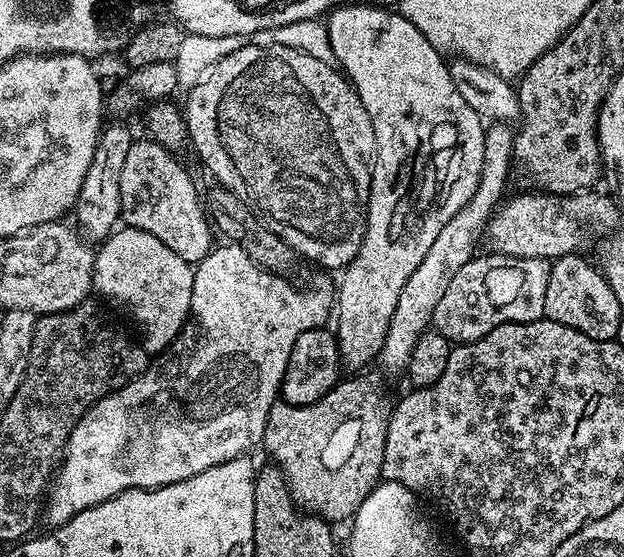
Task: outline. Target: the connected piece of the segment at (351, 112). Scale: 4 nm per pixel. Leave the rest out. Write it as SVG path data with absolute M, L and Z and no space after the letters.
M245 44L215 63L190 89L185 95L184 117L189 145L194 145L195 152L210 169L213 181L236 192L295 254L338 272L360 252L366 231L374 133L360 96L333 69L331 63L321 62L296 48Z

